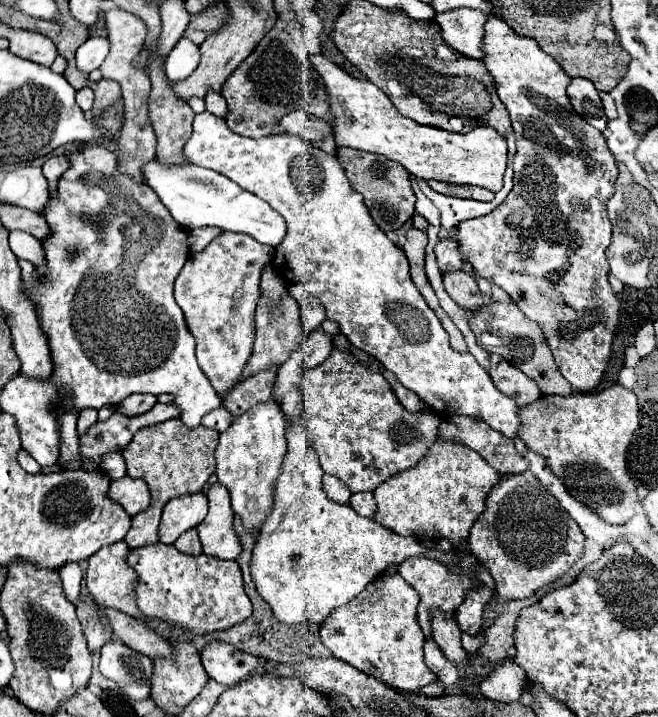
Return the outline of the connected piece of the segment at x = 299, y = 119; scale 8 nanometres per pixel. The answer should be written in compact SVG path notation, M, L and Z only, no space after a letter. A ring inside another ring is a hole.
M290 111L278 121L276 129L280 129L282 133L298 135L308 143L316 143L316 141L322 141L332 131L332 123L318 119L314 115L308 115L306 111Z

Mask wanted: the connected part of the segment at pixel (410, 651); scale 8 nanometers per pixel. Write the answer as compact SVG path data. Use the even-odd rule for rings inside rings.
M386 573L372 581L356 599L334 609L320 625L320 639L336 659L380 679L398 691L416 691L436 681L424 663L424 633L416 621L416 591L398 575Z

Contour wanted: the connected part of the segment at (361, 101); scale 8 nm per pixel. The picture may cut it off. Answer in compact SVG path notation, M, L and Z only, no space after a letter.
M312 55L312 65L320 73L330 97L328 103L334 117L334 139L338 147L344 145L360 151L380 153L400 163L418 179L478 185L494 193L502 189L502 175L506 171L506 139L492 127L476 127L460 135L438 127L420 125L408 117L402 117L386 93L374 83L350 77L322 55Z

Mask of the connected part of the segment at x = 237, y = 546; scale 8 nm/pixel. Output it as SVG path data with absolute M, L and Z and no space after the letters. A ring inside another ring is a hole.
M216 483L216 491L210 491L210 511L206 519L196 527L206 555L218 559L238 559L242 543L232 527L234 511L230 507L228 489Z

